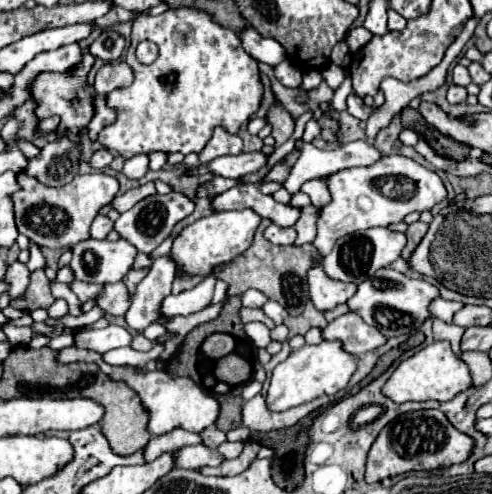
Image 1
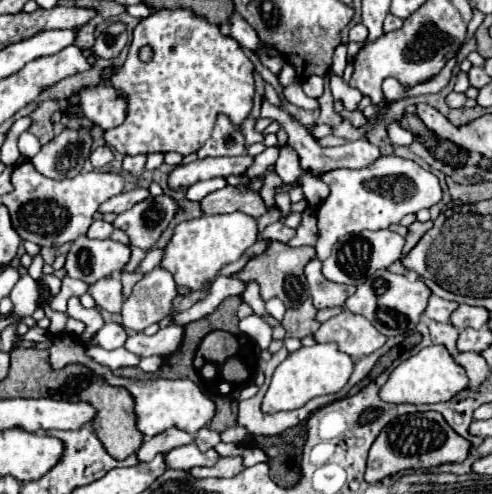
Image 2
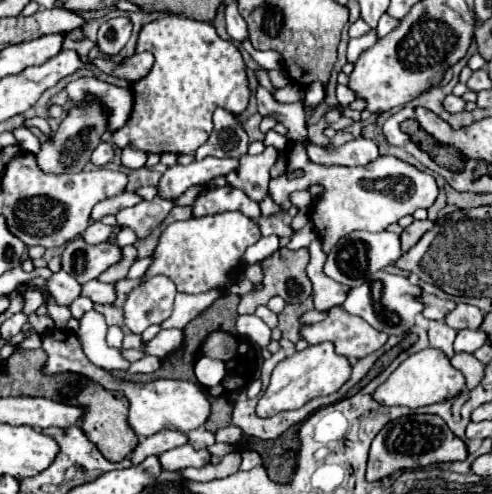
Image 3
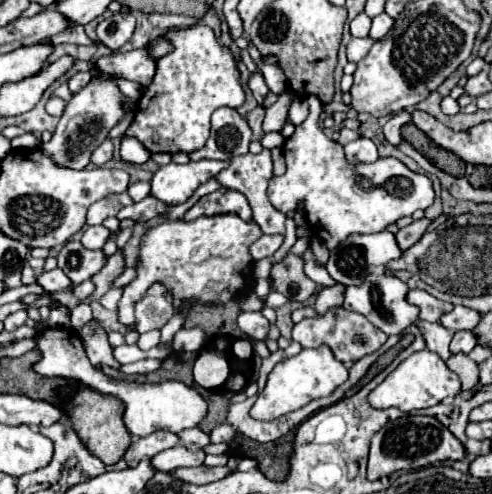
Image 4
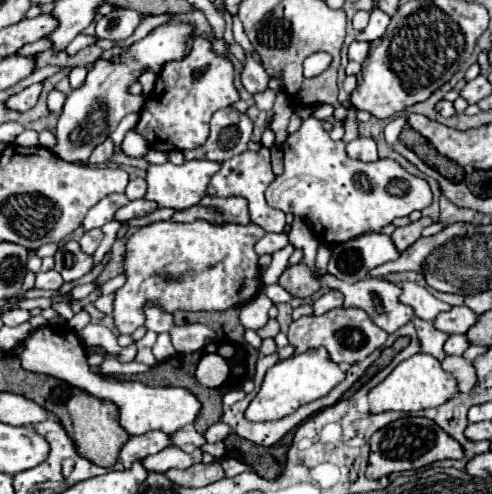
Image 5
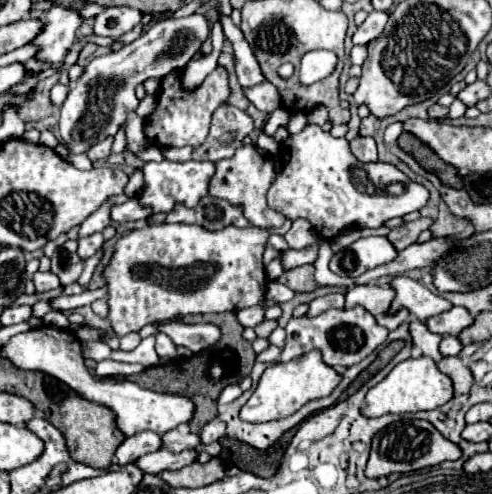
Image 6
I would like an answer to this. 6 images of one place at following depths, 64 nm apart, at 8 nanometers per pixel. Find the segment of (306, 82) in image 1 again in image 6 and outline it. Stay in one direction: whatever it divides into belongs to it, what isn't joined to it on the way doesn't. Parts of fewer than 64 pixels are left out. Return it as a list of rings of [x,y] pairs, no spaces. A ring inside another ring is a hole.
[[[308,124],[300,134],[288,136],[280,148],[282,172],[270,186],[268,206],[290,220],[306,218],[312,224],[312,230],[322,240],[334,240],[356,228],[380,228],[390,218],[406,216],[408,212],[420,210],[426,206],[430,194],[420,182],[412,182],[404,172],[388,162],[370,162],[364,164],[356,160],[348,148],[346,138],[332,138],[330,132],[324,132],[318,124]]]

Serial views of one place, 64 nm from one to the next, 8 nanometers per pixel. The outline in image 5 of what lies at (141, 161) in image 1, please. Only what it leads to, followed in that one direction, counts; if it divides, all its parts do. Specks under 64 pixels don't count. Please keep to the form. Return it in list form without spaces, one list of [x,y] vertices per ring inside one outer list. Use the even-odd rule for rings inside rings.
[[[130,130],[122,140],[122,152],[130,158],[144,158],[148,154],[148,144],[140,134]]]

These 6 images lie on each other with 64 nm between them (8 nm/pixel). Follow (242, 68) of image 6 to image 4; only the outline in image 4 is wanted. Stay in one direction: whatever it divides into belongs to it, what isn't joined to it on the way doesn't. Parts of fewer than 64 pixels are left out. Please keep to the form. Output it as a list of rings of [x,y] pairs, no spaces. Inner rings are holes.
[[[252,74],[248,86],[250,86],[250,90],[252,90],[258,106],[264,106],[264,98],[266,98],[266,94],[268,94],[268,86],[266,86],[266,82],[264,82],[264,76],[262,76],[262,74]]]

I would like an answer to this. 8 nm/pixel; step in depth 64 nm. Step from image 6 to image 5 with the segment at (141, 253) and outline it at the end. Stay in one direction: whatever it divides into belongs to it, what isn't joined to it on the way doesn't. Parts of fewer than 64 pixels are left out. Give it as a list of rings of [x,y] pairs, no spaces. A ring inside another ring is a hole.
[[[196,220],[190,224],[178,224],[178,222],[156,222],[150,226],[140,228],[136,234],[132,234],[126,242],[126,284],[116,290],[114,300],[114,322],[120,330],[120,334],[132,334],[138,326],[144,324],[142,306],[144,302],[152,300],[166,308],[166,312],[176,310],[226,310],[232,306],[242,306],[250,298],[258,294],[258,288],[262,284],[260,272],[258,272],[258,256],[254,252],[254,244],[264,236],[266,232],[256,224],[208,224],[206,220]]]

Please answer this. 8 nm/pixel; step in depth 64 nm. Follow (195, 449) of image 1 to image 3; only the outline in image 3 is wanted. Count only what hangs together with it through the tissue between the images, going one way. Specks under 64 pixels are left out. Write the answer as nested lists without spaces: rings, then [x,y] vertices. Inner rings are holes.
[[[184,444],[180,448],[172,448],[160,456],[160,464],[164,470],[184,470],[190,466],[206,466],[210,464],[212,454],[208,450],[194,450],[190,444]]]

